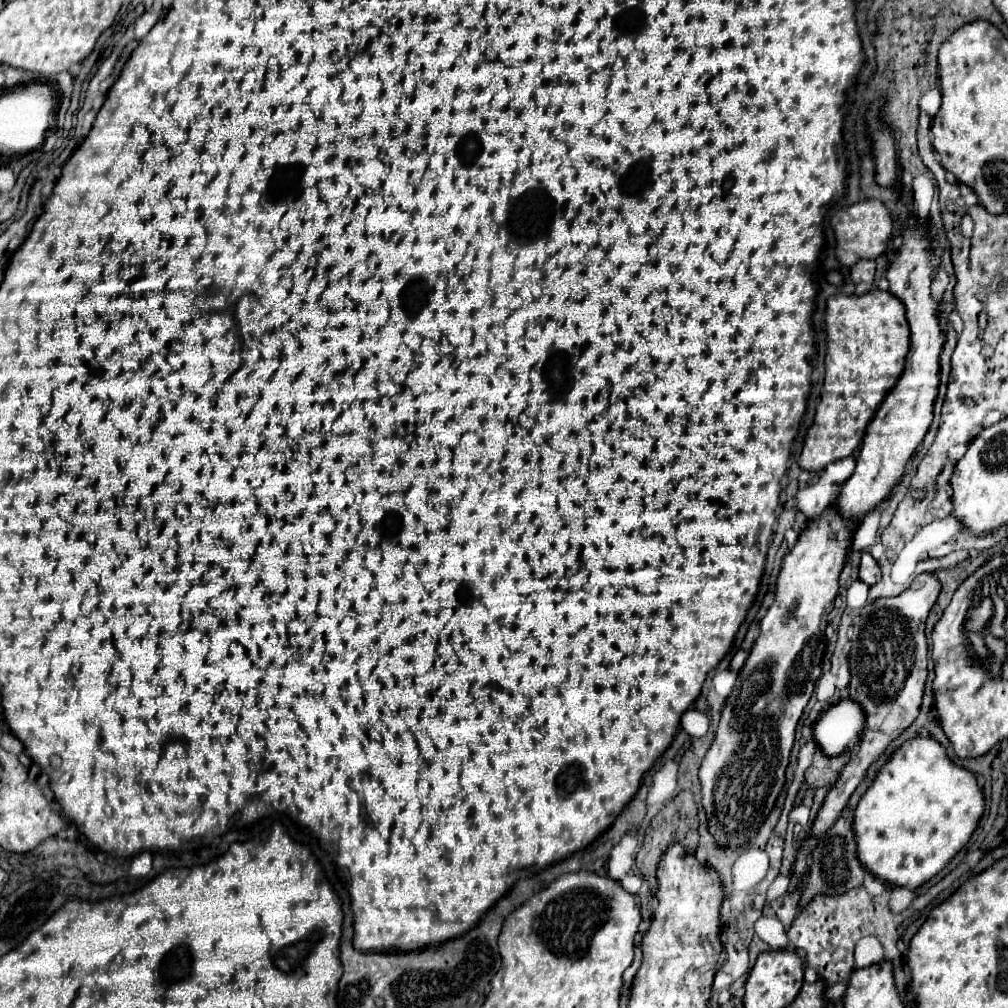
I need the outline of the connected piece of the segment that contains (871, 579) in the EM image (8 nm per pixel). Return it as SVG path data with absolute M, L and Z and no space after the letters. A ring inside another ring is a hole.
M862 554L862 560L860 560L860 572L858 572L860 580L866 582L868 586L874 586L878 580L880 580L880 568L876 564L876 560L872 558L872 554Z

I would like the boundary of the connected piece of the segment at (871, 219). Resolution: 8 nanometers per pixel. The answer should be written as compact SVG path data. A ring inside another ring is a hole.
M862 200L848 208L842 208L830 218L830 224L836 234L836 256L846 268L854 266L858 260L876 260L886 250L892 234L890 214L880 200Z

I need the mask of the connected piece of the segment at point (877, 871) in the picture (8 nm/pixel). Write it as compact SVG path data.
M916 736L916 738L908 740L908 742L904 742L904 744L892 754L892 758L884 764L884 768L878 772L876 780L872 782L872 786L866 790L866 794L864 794L862 800L860 800L860 804L856 806L852 828L854 828L854 836L856 836L858 860L860 860L860 864L862 864L872 876L880 878L882 882L886 882L886 884L890 884L890 886L904 886L904 888L908 888L908 890L916 890L916 888L920 888L924 882L928 882L930 878L934 878L934 876L966 846L966 842L970 840L972 832L974 832L976 826L978 826L978 820L980 820L982 812L984 812L984 794L982 794L982 790L978 788L978 782L976 782L974 774L968 772L968 770L962 768L962 766L956 766L956 764L946 756L946 750L940 748L940 744L936 744L932 738Z

